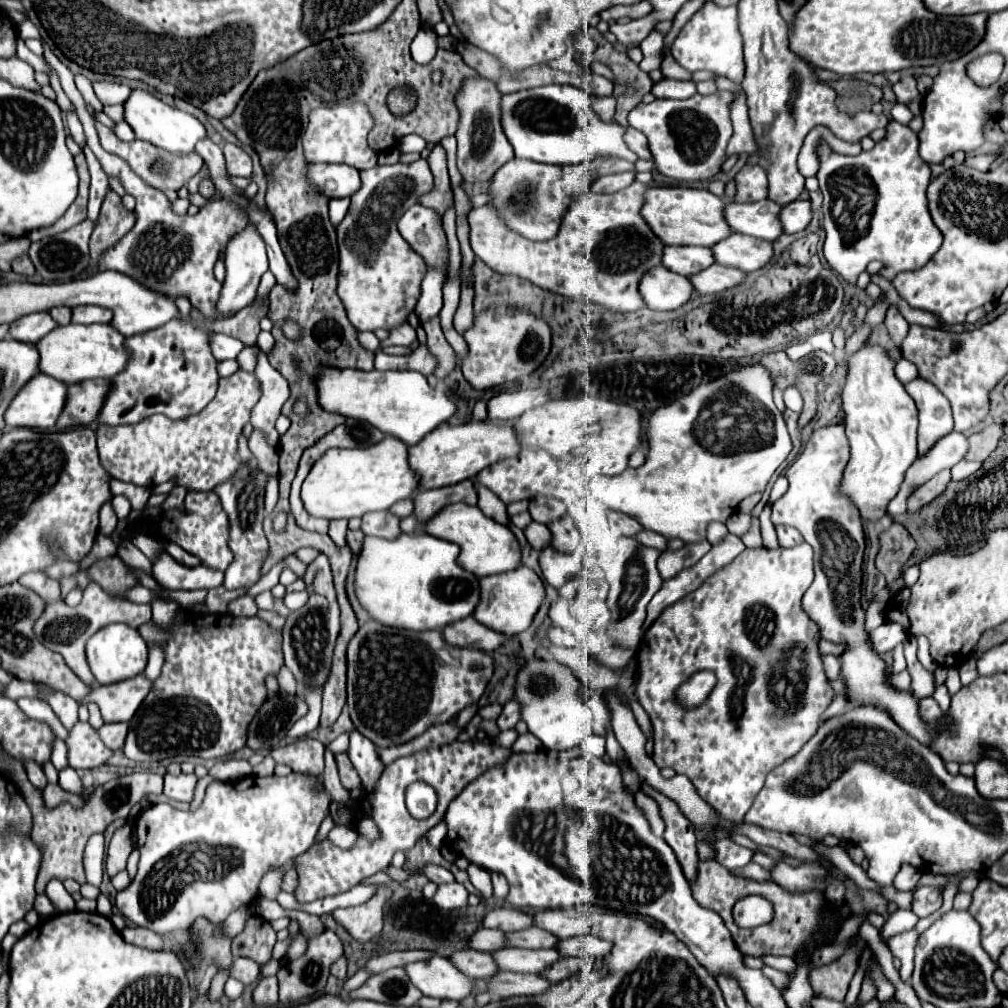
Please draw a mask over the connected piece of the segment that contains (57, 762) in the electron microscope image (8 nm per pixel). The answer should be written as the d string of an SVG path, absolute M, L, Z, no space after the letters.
M55 738L53 742L53 754L51 754L51 762L57 770L65 770L69 764L67 764L67 746L61 738Z

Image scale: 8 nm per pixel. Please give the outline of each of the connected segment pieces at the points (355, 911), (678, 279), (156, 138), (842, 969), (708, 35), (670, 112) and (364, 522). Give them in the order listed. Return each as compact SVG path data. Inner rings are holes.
M379 886L375 896L369 898L365 904L349 906L349 908L337 908L333 912L335 920L355 938L355 940L371 940L381 932L383 926L383 904L389 900L391 888Z
M655 266L639 280L639 294L651 310L677 310L691 298L689 278L679 276L665 266Z
M133 88L129 98L123 102L123 116L125 116L125 122L133 128L135 138L147 140L147 142L151 142L159 148L171 150L171 152L189 154L189 152L195 150L195 144L201 138L205 138L205 134L207 134L203 124L195 116L165 104L155 94L147 92L147 90L141 90L141 88Z
M851 952L851 954L843 954L843 958L835 960L831 964L813 968L809 972L809 984L814 993L843 1002L849 982L857 970L857 958L859 958L859 954Z
M705 2L705 6L693 14L693 18L679 30L679 36L669 46L669 54L677 64L687 68L689 72L711 70L719 76L725 76L737 84L743 80L743 40L739 38L737 26L737 8L727 6L719 8L713 2Z
M721 90L709 96L695 94L687 100L641 102L629 112L629 126L647 136L655 168L663 176L683 182L703 182L719 174L725 162L725 150L733 136L729 118L729 106L733 100L733 92Z
M389 510L367 512L361 518L361 530L367 536L379 536L379 538L387 538L387 540L393 540L401 534L399 518L395 514L391 514Z

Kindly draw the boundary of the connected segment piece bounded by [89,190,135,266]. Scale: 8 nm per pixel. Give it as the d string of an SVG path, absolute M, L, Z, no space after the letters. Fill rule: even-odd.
M113 190L107 194L101 212L99 212L99 222L91 234L91 266L97 264L101 252L111 248L131 226L135 224L135 214L125 210L121 204L121 196L117 196Z

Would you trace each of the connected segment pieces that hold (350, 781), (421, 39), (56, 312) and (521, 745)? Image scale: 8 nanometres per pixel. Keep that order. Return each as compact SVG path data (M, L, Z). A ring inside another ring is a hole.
M339 752L335 758L337 758L337 766L339 766L339 774L341 774L343 786L345 786L347 790L359 788L361 780L359 780L359 776L357 776L357 772L355 772L355 768L353 768L349 756L347 756L347 752Z
M421 28L419 34L415 36L413 44L411 44L411 58L417 64L429 64L433 60L435 52L437 52L435 32L429 30L429 28Z
M67 306L51 308L49 314L51 314L51 318L53 318L57 324L69 324L69 322L71 322L71 308L67 308Z
M525 732L525 734L521 734L517 740L515 740L515 744L513 744L513 752L537 752L541 748L541 742L535 738L535 736L531 736L529 732Z

